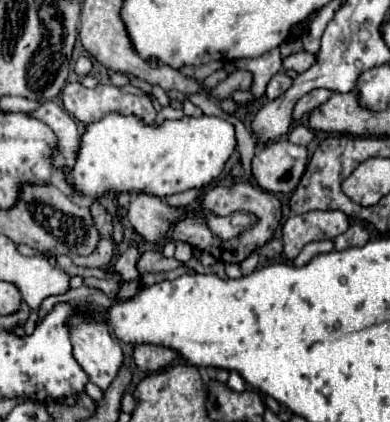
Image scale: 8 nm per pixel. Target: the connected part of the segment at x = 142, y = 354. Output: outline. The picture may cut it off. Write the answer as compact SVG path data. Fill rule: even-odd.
M142 343L134 347L134 361L142 371L160 371L164 367L168 367L174 359L176 359L176 351L162 347L162 345L150 345L150 343Z

